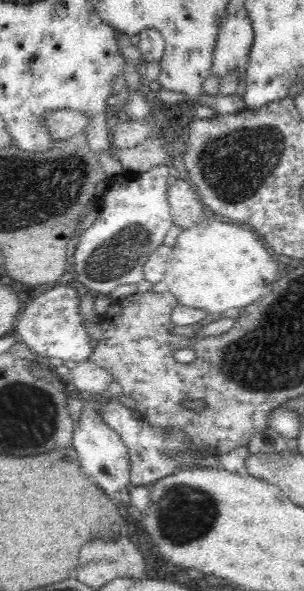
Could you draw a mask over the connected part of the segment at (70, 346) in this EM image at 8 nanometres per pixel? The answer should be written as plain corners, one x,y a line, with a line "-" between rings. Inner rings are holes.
69,278
59,282
55,288
46,290
38,298
33,299
19,317
16,336
18,340
28,346
36,355
47,362
50,358
62,361
83,363
90,360
94,347
91,346
90,337
87,335
85,324
79,315
78,293
82,291

